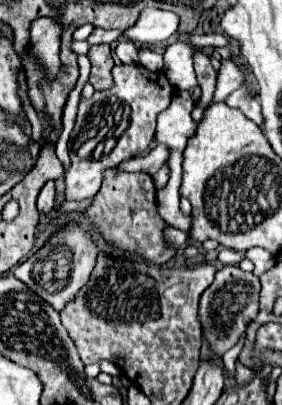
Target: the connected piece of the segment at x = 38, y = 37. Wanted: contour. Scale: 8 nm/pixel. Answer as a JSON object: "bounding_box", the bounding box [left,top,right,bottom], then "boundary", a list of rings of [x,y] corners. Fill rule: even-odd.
{"bounding_box":[31,19,61,77],"boundary":[[[37,19],[31,25],[31,55],[45,65],[47,77],[55,77],[61,69],[59,61],[61,23],[53,19]]]}

